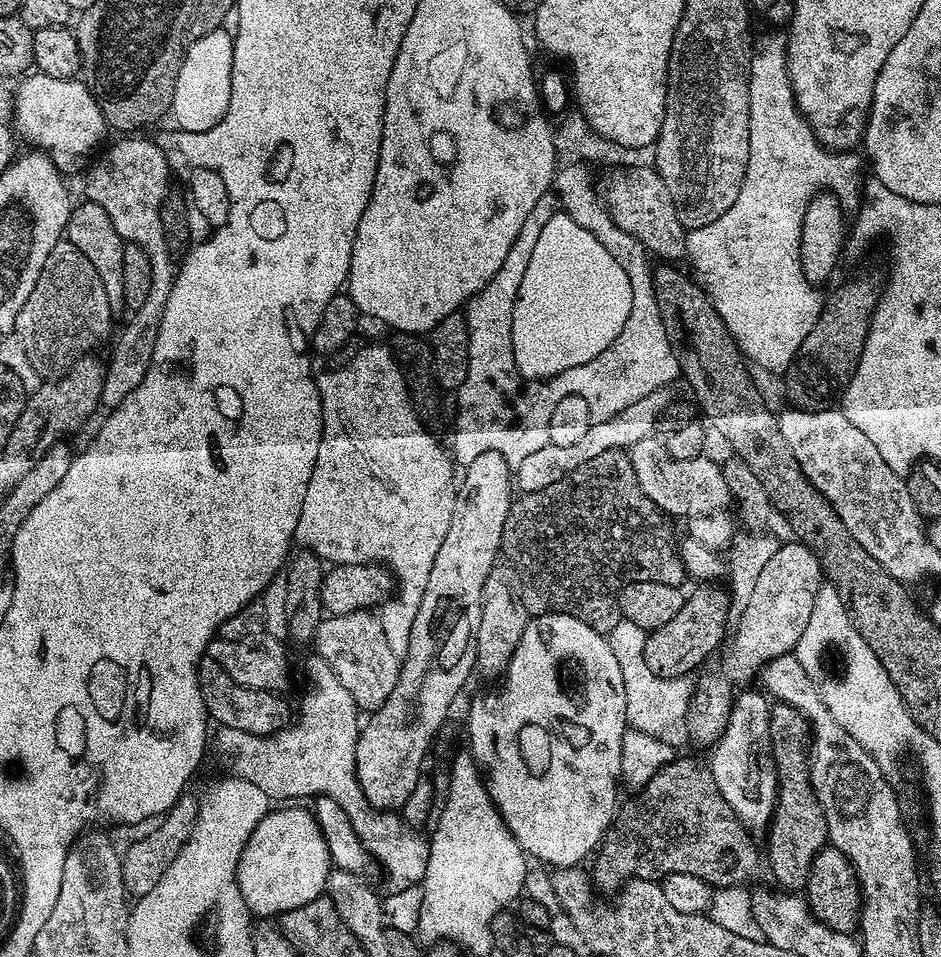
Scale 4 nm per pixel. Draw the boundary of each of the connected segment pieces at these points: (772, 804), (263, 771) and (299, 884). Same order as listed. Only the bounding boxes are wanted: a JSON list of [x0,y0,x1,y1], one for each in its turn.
[[710,692,780,830],[214,655,429,892],[236,807,332,917]]

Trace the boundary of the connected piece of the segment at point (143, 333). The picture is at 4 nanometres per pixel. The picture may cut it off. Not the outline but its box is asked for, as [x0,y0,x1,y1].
[82,138,174,410]

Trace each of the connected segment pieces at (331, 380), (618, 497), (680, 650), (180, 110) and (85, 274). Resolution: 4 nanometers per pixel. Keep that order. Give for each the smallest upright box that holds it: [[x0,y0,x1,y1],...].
[[296,343,457,659],[500,449,665,634],[646,586,730,680],[171,27,232,132],[14,238,114,378]]

